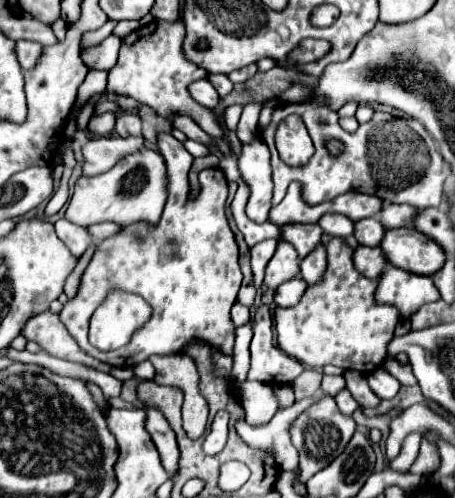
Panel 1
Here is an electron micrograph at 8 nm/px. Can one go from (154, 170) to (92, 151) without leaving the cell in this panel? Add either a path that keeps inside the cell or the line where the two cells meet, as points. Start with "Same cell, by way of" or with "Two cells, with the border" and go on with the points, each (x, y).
Two cells, with the border (83, 176), (91, 177), (108, 172), (119, 160), (144, 147)

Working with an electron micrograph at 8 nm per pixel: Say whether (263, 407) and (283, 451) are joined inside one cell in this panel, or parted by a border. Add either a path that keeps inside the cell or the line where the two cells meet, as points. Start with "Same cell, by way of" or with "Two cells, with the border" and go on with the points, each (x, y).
Two cells, with the border (244, 417), (245, 422), (248, 425), (254, 427), (264, 426), (273, 419), (273, 416), (276, 414), (276, 411), (279, 411), (280, 409)

